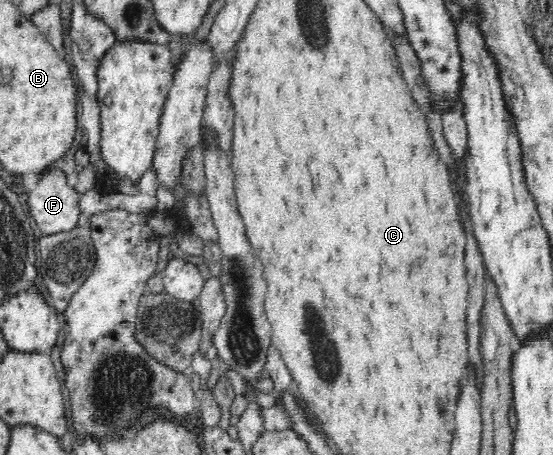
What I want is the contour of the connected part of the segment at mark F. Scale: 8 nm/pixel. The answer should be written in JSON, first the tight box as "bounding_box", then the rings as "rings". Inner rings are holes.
{"bounding_box":[27,168,80,236],"rings":[[[53,168],[40,176],[38,184],[32,191],[27,191],[29,214],[34,218],[44,236],[72,231],[80,221],[79,193],[66,181],[68,179],[64,172]]]}

